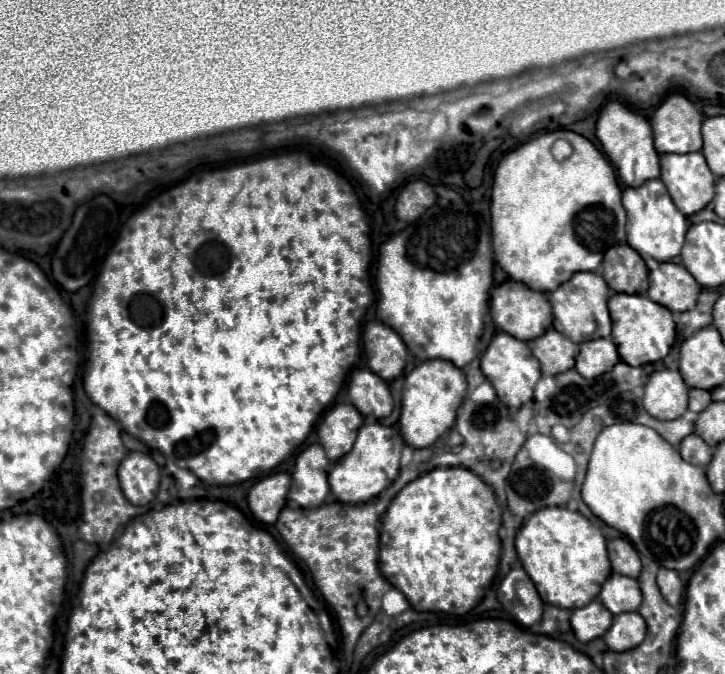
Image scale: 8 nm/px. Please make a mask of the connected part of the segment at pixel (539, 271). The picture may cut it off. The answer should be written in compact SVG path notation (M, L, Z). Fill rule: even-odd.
M567 129L549 131L523 143L505 155L495 171L491 193L491 241L499 267L511 279L523 281L527 287L541 293L555 291L579 271L597 271L605 251L625 241L625 209L621 205L621 189L613 165L589 139ZM557 139L567 139L571 143L571 157L557 161L551 155L551 145Z

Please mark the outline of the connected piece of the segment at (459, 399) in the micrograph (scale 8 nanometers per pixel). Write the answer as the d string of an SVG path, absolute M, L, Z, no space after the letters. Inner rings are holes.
M431 359L421 365L417 365L404 379L403 385L403 409L401 409L401 433L407 445L423 449L433 445L443 431L447 431L453 421L459 405L463 403L467 393L467 379L465 373L451 365L451 361L443 359Z

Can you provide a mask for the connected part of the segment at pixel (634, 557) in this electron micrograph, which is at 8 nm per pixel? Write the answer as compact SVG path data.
M613 539L609 541L609 559L613 573L621 573L627 577L639 577L641 571L641 561L637 551L627 539Z

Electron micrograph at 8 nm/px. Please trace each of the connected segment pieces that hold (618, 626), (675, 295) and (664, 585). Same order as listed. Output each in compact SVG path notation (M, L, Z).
M621 613L613 617L613 625L603 635L611 651L627 651L645 639L647 625L639 613Z
M659 263L659 267L649 273L649 291L647 291L647 297L651 301L655 301L655 303L659 303L659 305L663 305L667 309L671 309L671 311L691 311L691 309L695 309L699 293L701 293L701 285L679 263Z
M659 569L657 573L657 585L661 589L661 595L665 597L665 601L669 605L679 605L683 601L683 593L685 593L685 585L679 579L677 571L671 569Z

